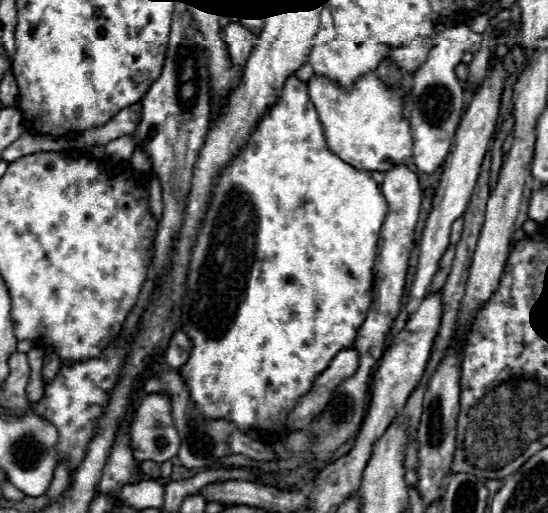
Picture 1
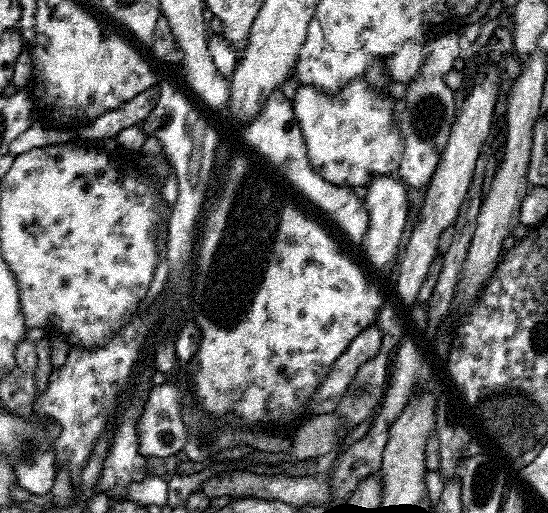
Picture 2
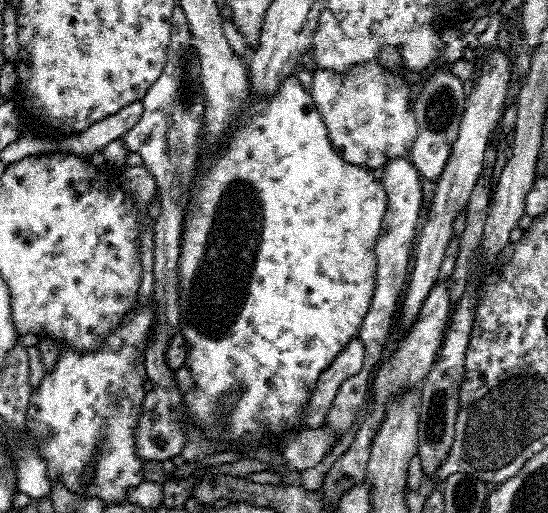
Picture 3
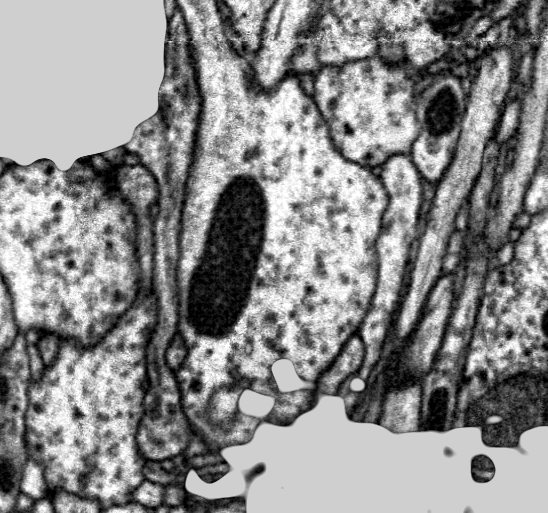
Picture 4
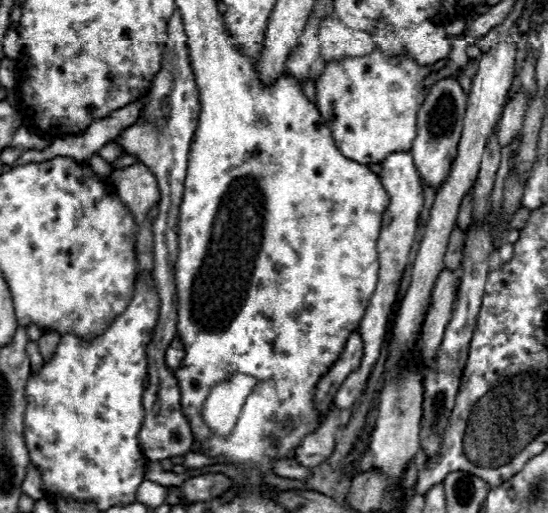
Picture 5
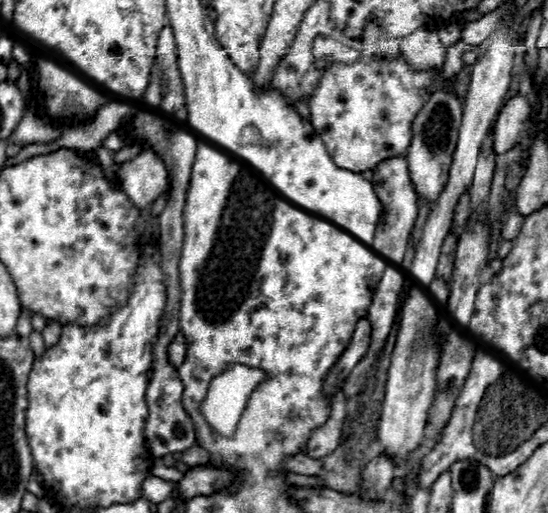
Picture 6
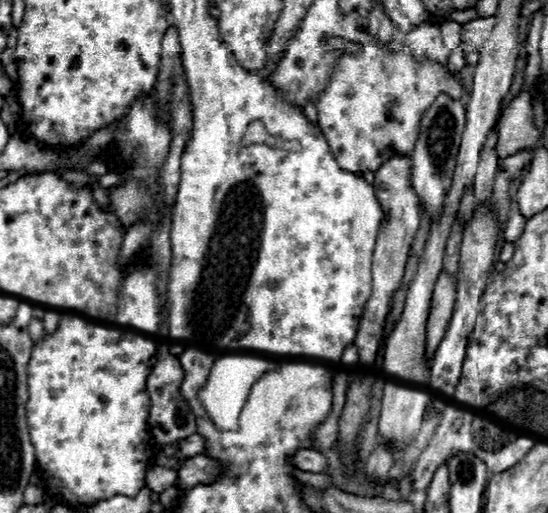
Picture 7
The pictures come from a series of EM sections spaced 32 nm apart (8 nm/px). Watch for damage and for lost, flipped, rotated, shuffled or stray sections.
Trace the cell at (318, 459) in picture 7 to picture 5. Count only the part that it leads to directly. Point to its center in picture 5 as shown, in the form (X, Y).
(284, 468)

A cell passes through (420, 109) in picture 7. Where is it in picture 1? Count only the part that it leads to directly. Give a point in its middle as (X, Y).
(365, 127)

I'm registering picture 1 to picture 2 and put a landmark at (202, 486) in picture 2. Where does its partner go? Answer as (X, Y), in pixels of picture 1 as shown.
(197, 490)

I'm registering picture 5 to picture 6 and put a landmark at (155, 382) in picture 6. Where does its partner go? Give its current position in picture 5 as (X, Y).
(152, 387)

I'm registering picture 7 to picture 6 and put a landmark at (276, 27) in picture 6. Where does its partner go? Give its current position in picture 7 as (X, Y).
(281, 22)

